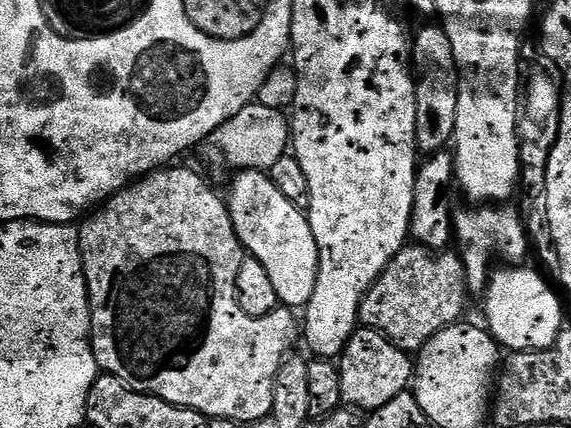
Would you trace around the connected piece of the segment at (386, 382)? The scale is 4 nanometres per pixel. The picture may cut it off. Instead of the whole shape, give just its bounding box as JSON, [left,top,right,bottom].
[338,328,413,412]

